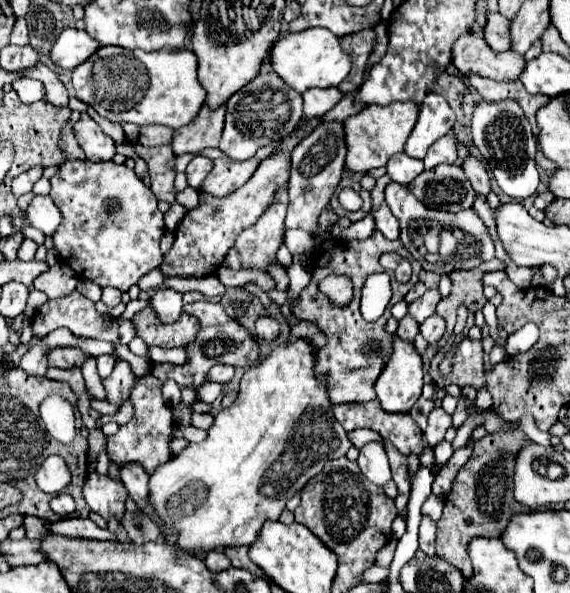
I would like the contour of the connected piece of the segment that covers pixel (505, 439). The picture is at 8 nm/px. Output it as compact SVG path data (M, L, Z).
M518 427L502 429L496 433L488 433L480 441L474 443L474 451L466 465L458 471L452 491L444 499L444 513L438 521L436 535L436 555L458 567L464 577L472 575L472 565L468 557L468 543L474 537L500 537L506 529L508 519L514 513L524 511L524 507L514 499L514 469L516 469L516 453L528 443L528 435Z

